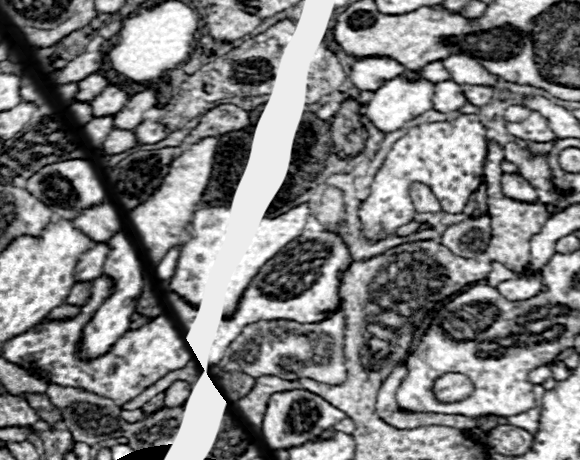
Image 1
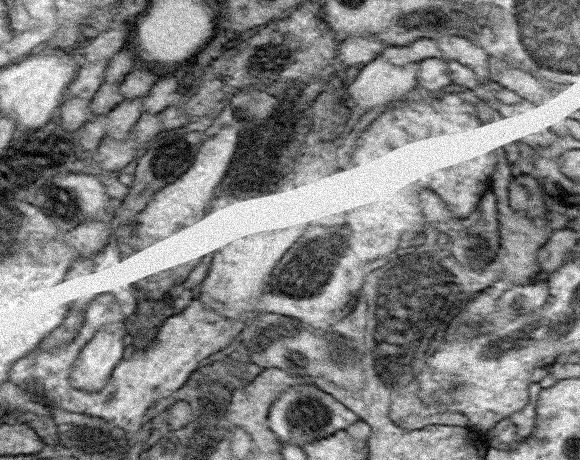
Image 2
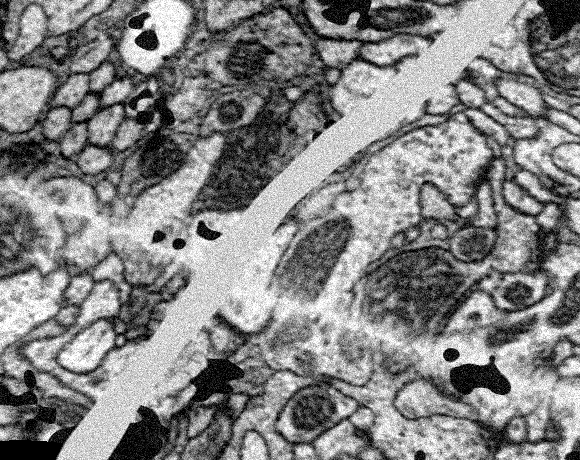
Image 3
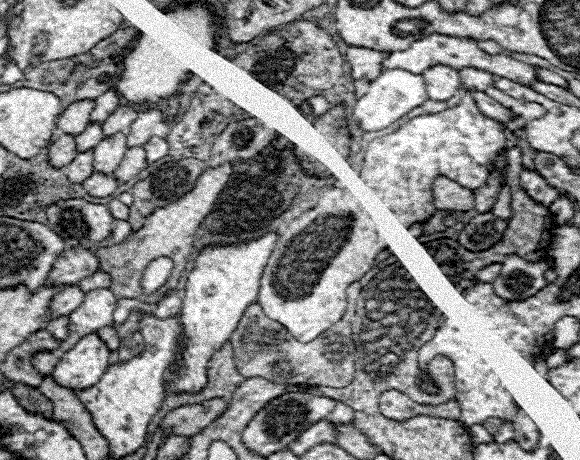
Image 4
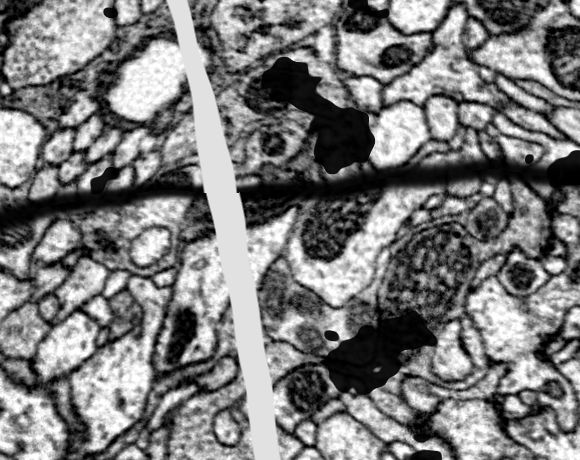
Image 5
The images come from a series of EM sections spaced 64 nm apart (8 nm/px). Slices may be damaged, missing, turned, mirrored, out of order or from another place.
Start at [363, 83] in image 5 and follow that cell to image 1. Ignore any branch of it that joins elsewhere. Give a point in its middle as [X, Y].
[368, 74]

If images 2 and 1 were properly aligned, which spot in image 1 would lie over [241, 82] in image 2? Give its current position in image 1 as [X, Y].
[217, 97]

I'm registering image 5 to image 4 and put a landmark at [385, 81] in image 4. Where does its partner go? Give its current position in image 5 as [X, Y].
[393, 109]

